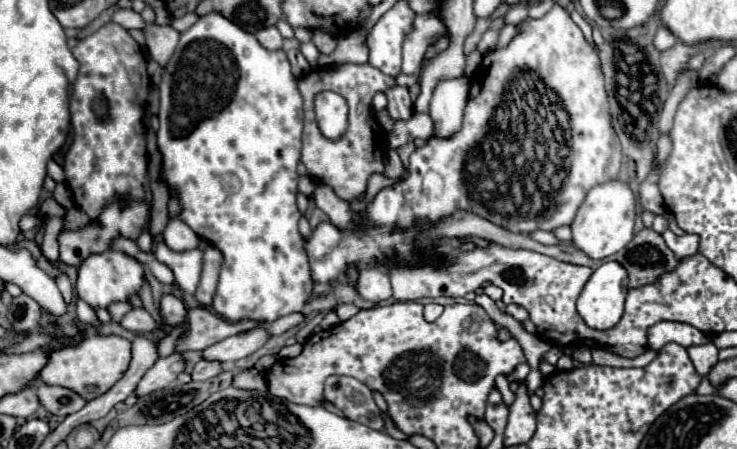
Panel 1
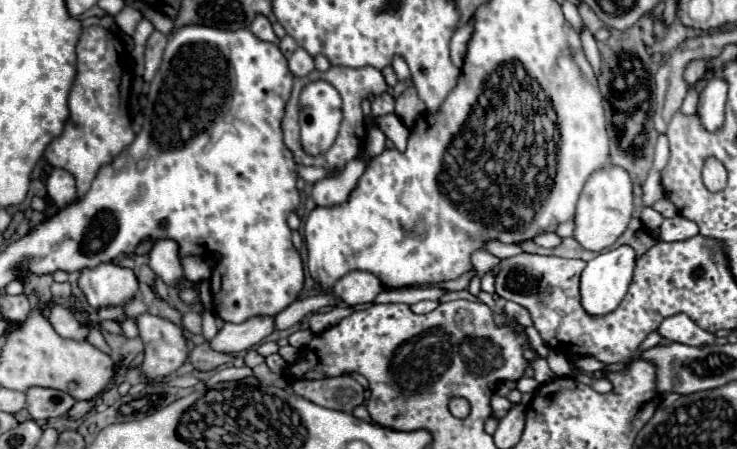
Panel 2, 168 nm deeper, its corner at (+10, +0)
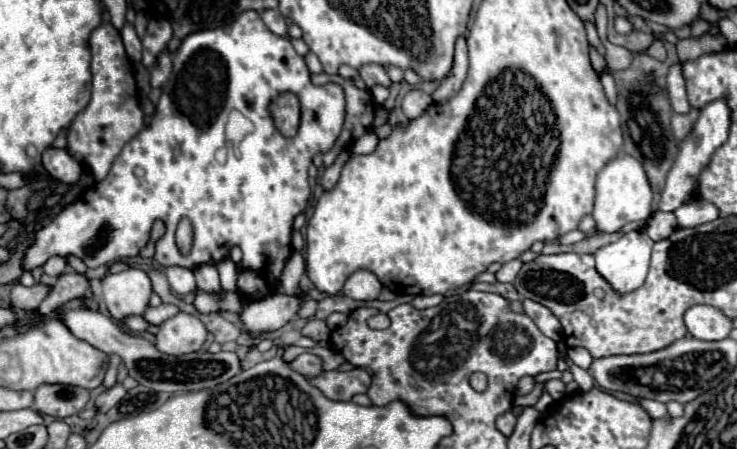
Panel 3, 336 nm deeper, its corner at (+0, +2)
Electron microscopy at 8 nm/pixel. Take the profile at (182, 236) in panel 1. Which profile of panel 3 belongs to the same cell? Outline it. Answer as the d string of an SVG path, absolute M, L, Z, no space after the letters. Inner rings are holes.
M170 266L164 268L170 288L174 290L174 294L190 294L196 290L196 280L194 280L194 272L180 268L180 266Z

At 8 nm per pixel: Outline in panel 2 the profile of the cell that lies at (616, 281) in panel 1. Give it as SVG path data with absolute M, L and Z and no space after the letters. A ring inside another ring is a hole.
M620 246L620 248L608 250L608 252L600 252L594 260L590 260L580 278L582 308L590 316L604 316L604 314L614 312L628 290L628 284L632 280L632 272L634 272L634 264L636 264L634 250L630 246Z

